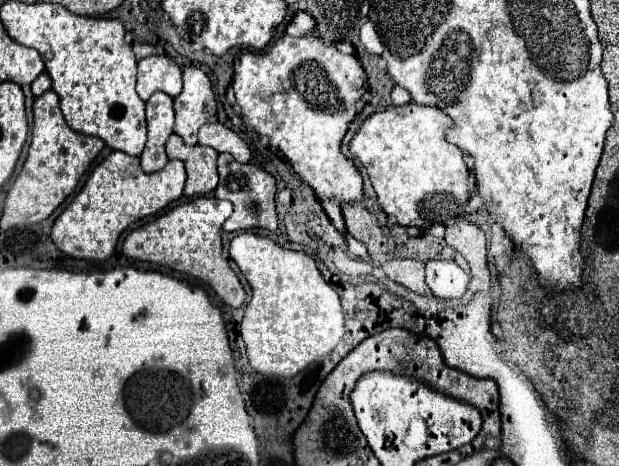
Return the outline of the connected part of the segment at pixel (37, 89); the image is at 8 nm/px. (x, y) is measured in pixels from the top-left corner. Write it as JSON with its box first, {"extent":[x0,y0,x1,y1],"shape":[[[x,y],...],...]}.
{"extent":[31,71,51,97],"shape":[[[43,71],[35,81],[33,81],[33,85],[31,85],[31,89],[33,89],[33,95],[35,97],[39,97],[39,95],[43,95],[45,91],[49,91],[51,89],[51,77]]]}

